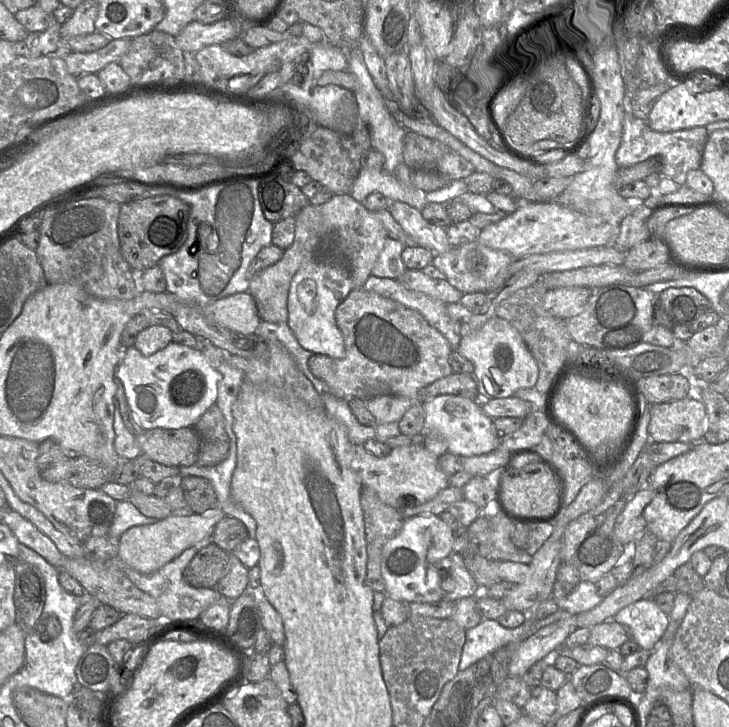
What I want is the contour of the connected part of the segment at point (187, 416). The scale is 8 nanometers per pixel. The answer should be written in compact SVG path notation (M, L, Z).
M171 342L167 347L149 357L144 357L135 347L122 348L122 360L118 367L117 377L124 387L135 421L143 430L193 427L196 421L216 404L218 398L219 373L217 370L202 352L175 342Z

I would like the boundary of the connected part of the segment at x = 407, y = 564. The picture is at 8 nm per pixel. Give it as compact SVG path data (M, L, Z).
M420 514L405 519L400 532L384 545L381 554L380 567L386 596L407 603L432 603L442 600L446 594L442 588L445 577L444 562L453 553L453 542L453 531L438 515Z

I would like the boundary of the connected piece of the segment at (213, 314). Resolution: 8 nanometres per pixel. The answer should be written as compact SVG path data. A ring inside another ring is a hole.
M249 292L237 293L200 308L208 321L245 336L255 336L262 320Z

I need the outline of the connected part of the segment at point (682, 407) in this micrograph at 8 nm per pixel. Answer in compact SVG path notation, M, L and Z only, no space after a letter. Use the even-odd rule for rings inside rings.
M697 395L650 408L648 434L650 441L700 442L705 434L706 408Z

